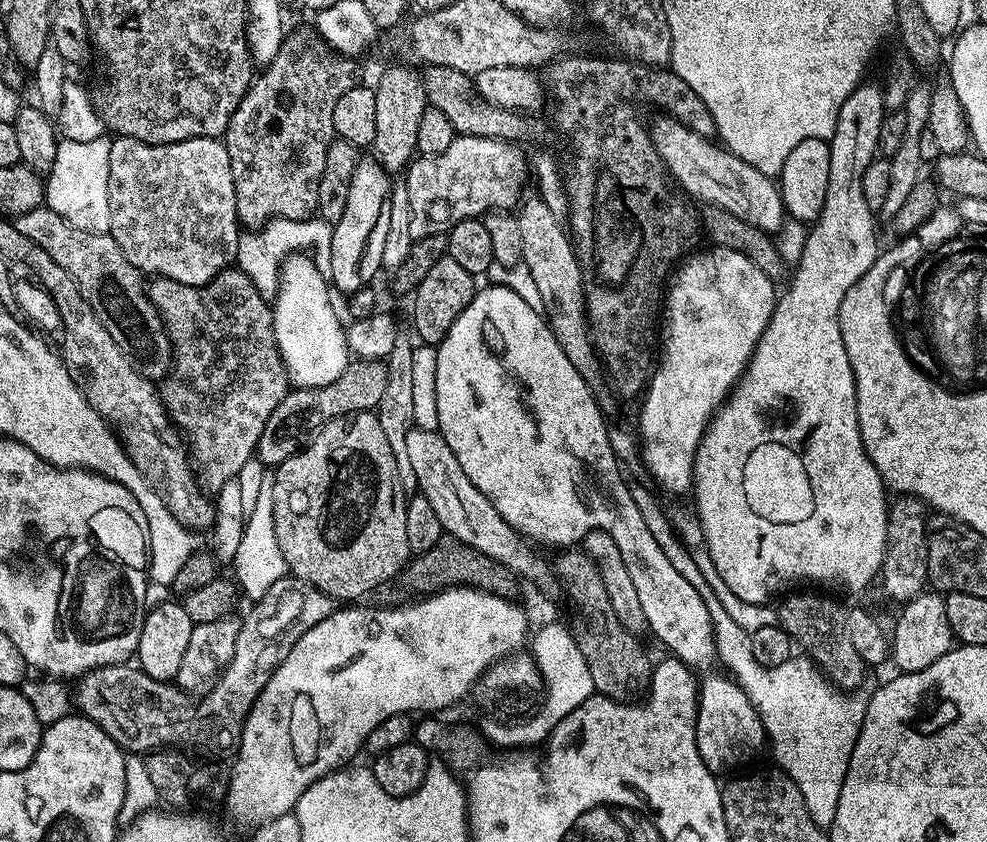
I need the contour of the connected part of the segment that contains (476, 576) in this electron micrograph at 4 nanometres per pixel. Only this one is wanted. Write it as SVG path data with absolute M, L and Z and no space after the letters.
M443 534L431 546L430 550L413 555L409 559L403 573L402 581L412 592L416 594L431 594L439 592L441 588L480 588L484 592L492 592L495 596L502 596L505 600L516 600L519 597L521 581L516 573L511 572L502 562L494 562L482 550L474 550L474 546L466 546L458 538Z

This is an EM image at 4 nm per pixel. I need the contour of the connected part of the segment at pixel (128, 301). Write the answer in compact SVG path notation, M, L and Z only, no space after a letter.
M46 206L15 217L14 223L21 234L42 246L42 250L46 250L46 254L50 254L50 258L74 278L82 298L90 302L90 310L98 314L98 322L110 330L110 338L118 342L118 350L126 354L136 371L149 378L163 377L169 371L174 353L165 335L164 321L148 300L145 277L130 263L126 254L122 254L111 234L87 232L70 226L70 222Z

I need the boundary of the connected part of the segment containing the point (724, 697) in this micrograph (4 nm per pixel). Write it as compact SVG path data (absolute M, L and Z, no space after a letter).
M727 675L724 676L708 676L705 680L701 679L698 684L696 741L706 766L714 774L728 772L731 768L736 768L739 764L744 764L747 760L754 759L759 754L760 747L765 747L766 744L764 727L760 721L759 714L750 702L750 698L746 696L734 679L729 678Z

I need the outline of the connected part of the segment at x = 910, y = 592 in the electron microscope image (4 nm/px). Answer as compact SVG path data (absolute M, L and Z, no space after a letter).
M900 494L895 499L888 506L886 550L884 551L884 561L880 567L878 580L879 583L884 583L884 592L886 595L893 596L894 599L900 600L899 602L907 602L923 593L928 584L928 533L930 531L930 520L924 517L926 505L917 496Z

